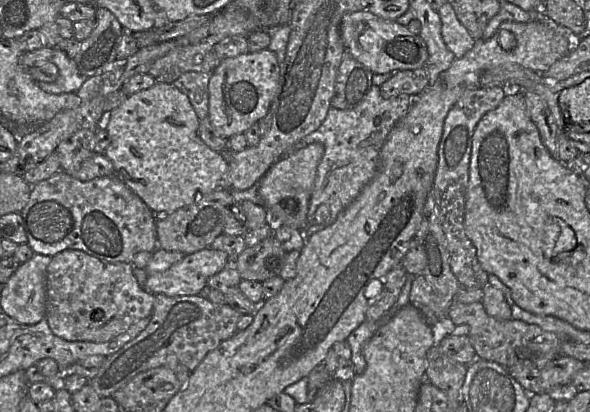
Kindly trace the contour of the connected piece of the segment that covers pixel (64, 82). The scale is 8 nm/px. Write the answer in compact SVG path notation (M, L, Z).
M55 47L51 62L59 69L58 78L53 83L40 81L38 82L39 87L51 94L76 93L87 78L79 72L75 60Z

